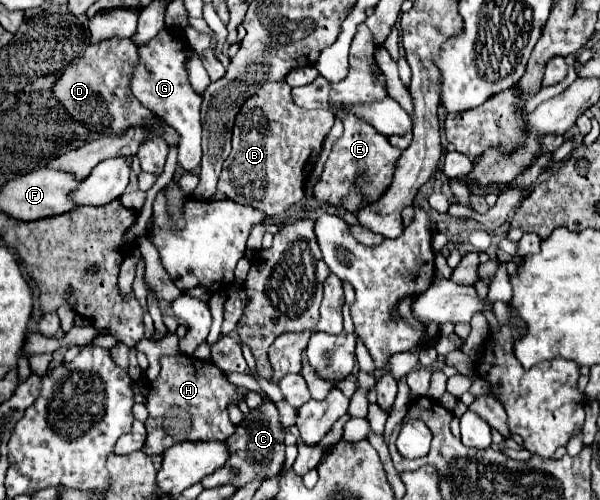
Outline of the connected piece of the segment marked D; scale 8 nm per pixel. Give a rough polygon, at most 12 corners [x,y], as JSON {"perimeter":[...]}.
{"perimeter":[[130,38],[90,44],[54,86],[74,120],[102,132],[158,128],[130,90]]}

